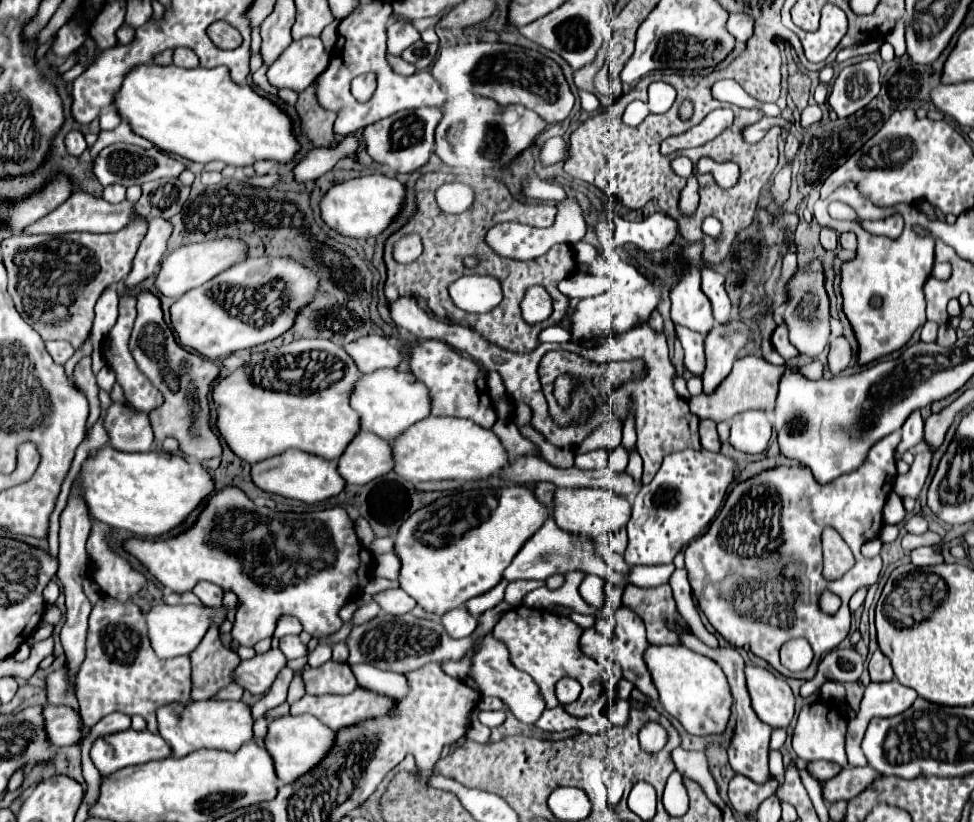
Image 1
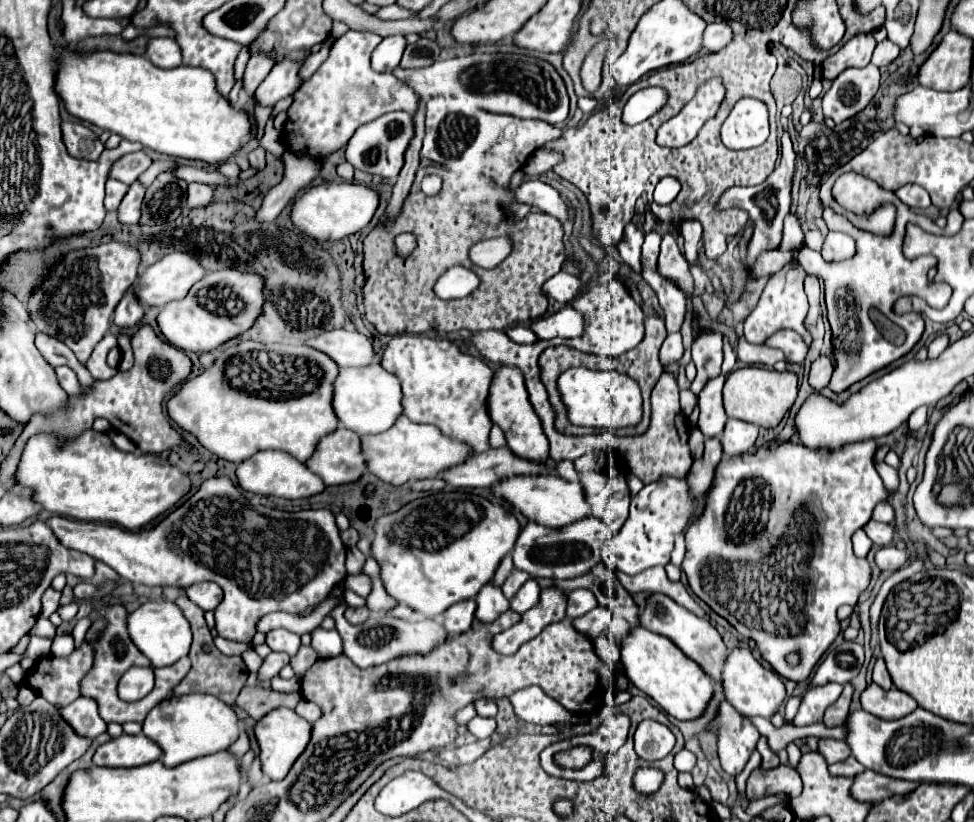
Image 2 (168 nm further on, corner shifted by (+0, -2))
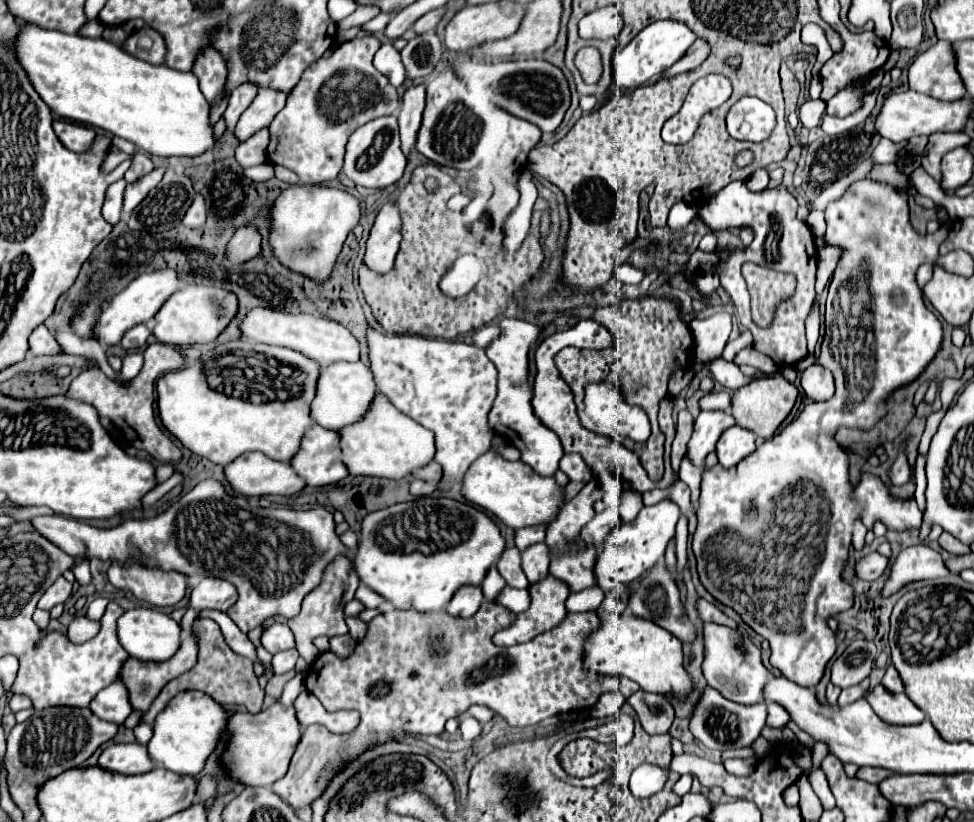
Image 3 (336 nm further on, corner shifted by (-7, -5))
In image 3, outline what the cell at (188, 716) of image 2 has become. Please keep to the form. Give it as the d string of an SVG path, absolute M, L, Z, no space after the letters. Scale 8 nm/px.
M185 691L181 695L175 695L155 719L153 737L147 743L149 755L159 767L165 767L179 775L199 775L205 769L207 759L221 743L227 721L229 713L213 697L201 691Z

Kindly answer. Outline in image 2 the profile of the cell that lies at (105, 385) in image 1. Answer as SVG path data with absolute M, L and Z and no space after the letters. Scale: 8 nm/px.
M110 332L100 340L100 344L94 348L94 352L92 352L92 356L88 358L88 362L86 362L86 368L90 370L90 374L96 378L96 380L108 380L108 378L112 378L118 370L116 368L110 368L108 364L106 364L106 354L116 346L118 342L116 342L116 336L112 336Z

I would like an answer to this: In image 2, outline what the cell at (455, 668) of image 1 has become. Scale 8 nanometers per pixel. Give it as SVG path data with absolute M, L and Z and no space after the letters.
M490 582L478 596L476 596L476 618L484 622L494 622L502 612L510 608L506 596L502 596L500 588L494 588L494 582Z

